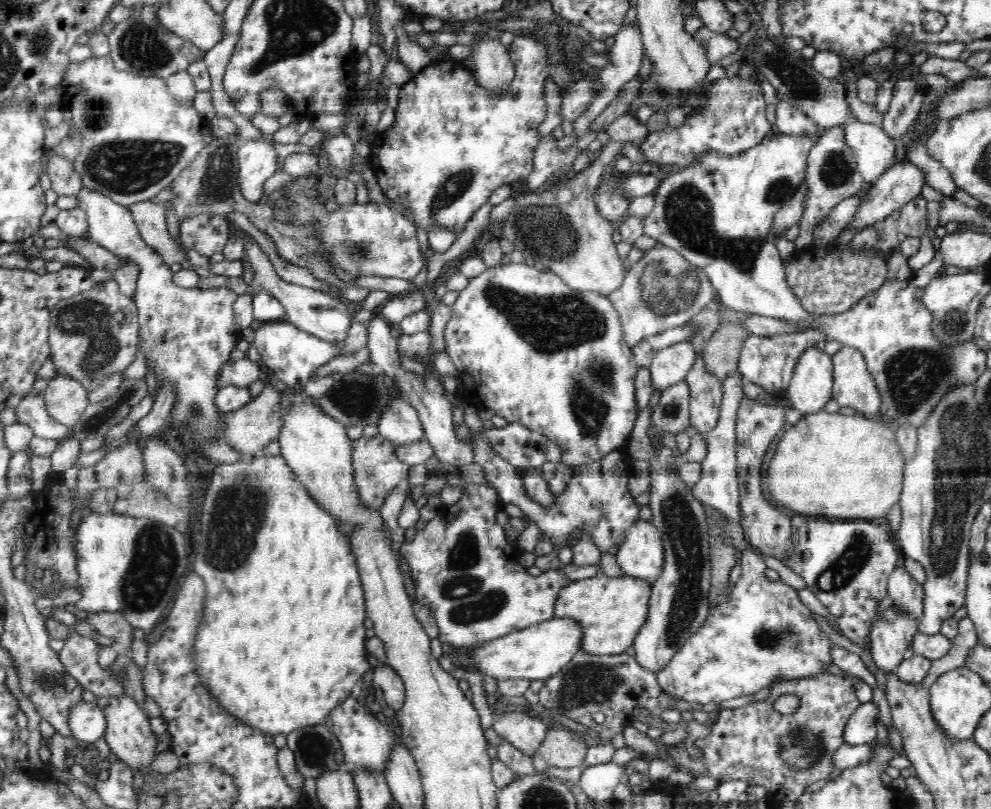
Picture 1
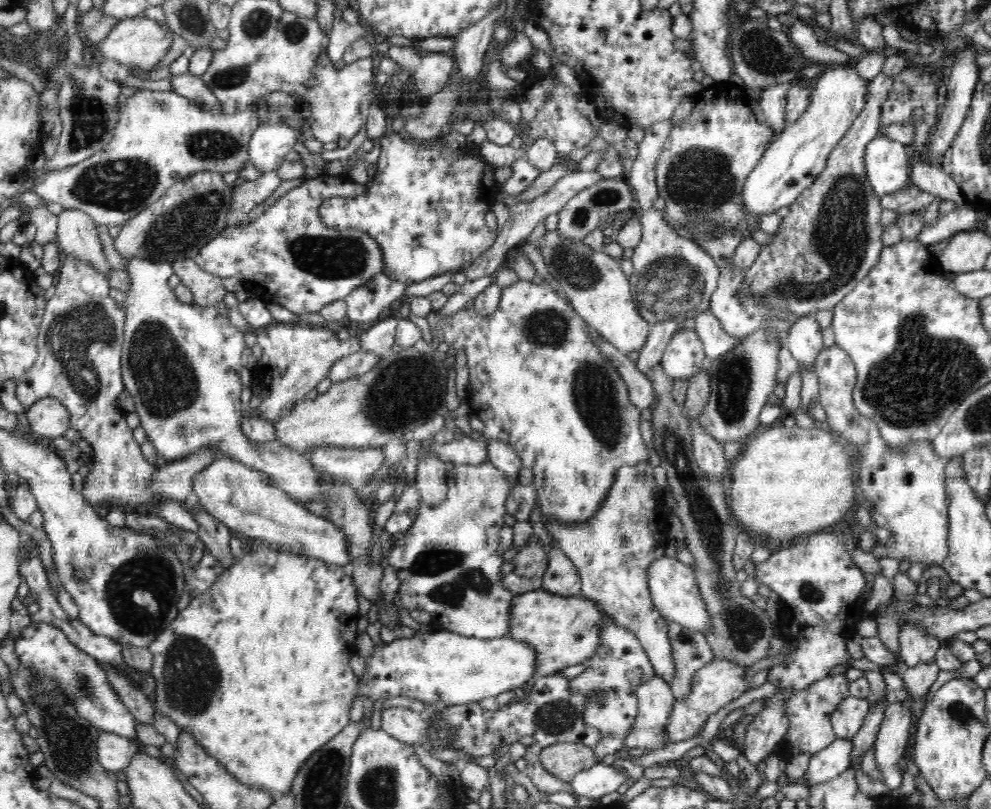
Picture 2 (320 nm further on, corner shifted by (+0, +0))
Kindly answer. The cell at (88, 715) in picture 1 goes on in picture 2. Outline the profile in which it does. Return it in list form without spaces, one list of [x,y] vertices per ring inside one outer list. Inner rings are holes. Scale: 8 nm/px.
[[[100,730],[98,742],[98,761],[110,773],[124,772],[130,766],[130,741],[112,732]]]

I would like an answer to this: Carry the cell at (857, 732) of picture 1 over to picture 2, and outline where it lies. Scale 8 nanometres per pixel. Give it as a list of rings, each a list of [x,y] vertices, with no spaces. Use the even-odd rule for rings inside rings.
[[[836,738],[830,746],[813,754],[805,772],[805,784],[816,786],[836,778],[838,774],[851,766],[852,741]]]

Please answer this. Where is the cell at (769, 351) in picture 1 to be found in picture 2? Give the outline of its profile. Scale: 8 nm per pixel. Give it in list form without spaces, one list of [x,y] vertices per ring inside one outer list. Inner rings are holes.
[[[710,308],[702,314],[698,314],[694,320],[696,320],[694,330],[701,339],[706,355],[710,360],[724,356],[744,340],[744,337],[736,338],[728,335]]]

